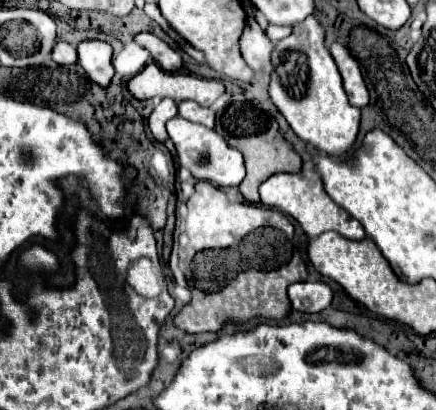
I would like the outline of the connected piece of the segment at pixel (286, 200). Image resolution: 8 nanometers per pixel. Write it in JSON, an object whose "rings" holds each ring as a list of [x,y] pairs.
{"rings":[[[305,169],[301,173],[277,173],[277,175],[271,175],[265,183],[261,183],[259,193],[261,193],[261,203],[263,205],[279,209],[285,215],[291,215],[311,239],[325,233],[325,231],[337,231],[339,235],[343,235],[347,239],[365,239],[363,225],[357,219],[353,219],[343,207],[339,207],[325,193],[321,177],[311,169]]]}

